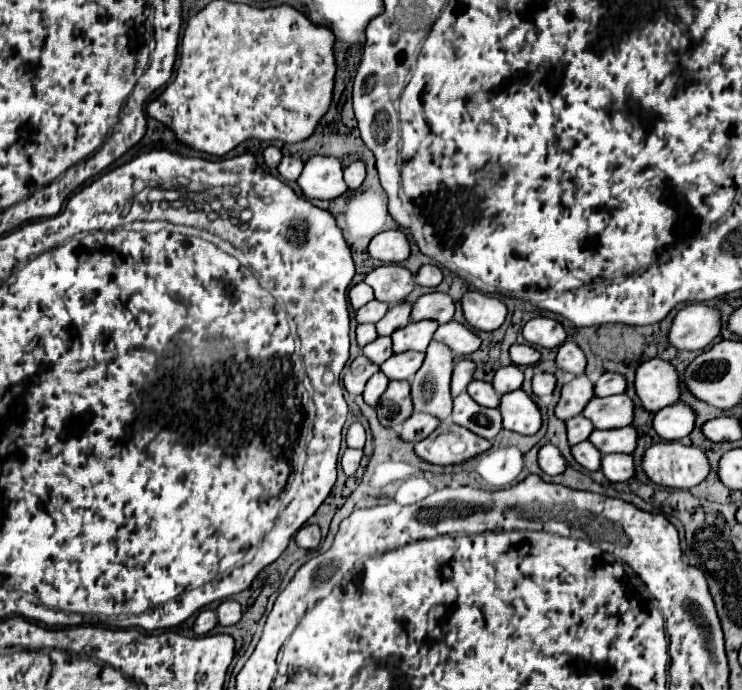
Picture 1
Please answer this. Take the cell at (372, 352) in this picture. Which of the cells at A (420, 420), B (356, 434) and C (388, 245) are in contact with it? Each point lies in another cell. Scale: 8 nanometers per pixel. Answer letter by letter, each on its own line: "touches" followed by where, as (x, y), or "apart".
A: apart
B: apart
C: apart

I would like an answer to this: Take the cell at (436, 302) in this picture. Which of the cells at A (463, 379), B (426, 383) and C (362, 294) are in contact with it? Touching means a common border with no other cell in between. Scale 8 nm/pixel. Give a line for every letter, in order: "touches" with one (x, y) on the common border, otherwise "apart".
A: apart
B: apart
C: apart

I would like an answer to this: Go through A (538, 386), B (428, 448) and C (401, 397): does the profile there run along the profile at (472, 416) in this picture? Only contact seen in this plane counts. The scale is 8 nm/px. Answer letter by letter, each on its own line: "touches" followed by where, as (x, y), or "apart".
A: apart
B: touches (475, 433)
C: apart

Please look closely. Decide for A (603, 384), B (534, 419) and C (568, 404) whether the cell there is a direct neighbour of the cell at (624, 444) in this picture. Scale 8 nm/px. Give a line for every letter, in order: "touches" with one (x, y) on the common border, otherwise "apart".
A: apart
B: apart
C: apart

